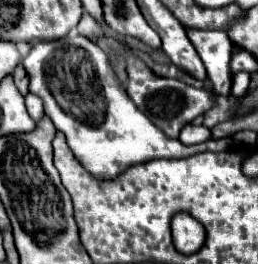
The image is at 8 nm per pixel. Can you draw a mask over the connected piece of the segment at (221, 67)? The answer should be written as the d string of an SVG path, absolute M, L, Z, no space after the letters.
M188 31L192 45L196 47L206 71L212 91L216 95L226 95L230 91L230 57L232 41L226 31Z

